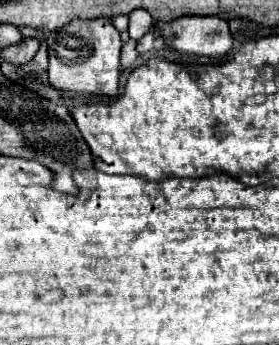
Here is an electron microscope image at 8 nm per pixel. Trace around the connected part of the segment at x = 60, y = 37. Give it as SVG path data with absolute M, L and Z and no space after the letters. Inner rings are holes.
M74 19L68 27L48 35L48 55L50 69L48 81L54 89L82 93L82 95L118 95L120 79L120 33L114 29L110 19L92 19L80 21Z

